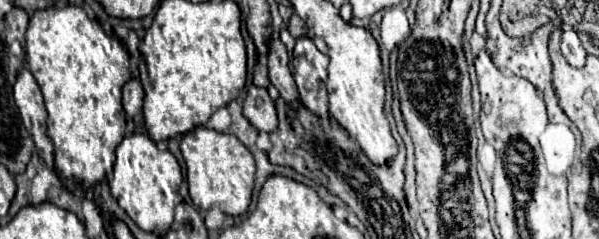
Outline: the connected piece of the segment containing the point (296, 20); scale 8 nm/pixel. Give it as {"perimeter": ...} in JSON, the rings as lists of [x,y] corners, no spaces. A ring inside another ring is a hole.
{"perimeter":[[[292,16],[290,18],[290,26],[288,26],[288,30],[290,30],[290,34],[294,36],[294,38],[300,38],[300,36],[308,36],[308,28],[306,28],[306,22],[300,18],[300,16]]]}

